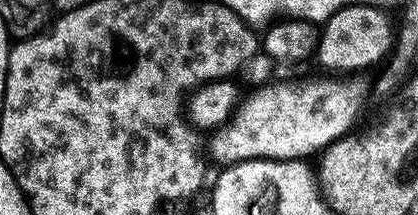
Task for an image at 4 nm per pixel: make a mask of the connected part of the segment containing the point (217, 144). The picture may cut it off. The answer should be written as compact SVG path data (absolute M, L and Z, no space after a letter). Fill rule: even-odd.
M323 76L307 78L304 82L278 82L252 89L247 99L236 105L232 115L210 135L211 158L219 164L248 162L254 158L276 160L307 160L318 155L331 142L343 137L352 129L355 117L363 110L363 101L369 94L369 86L359 76Z

